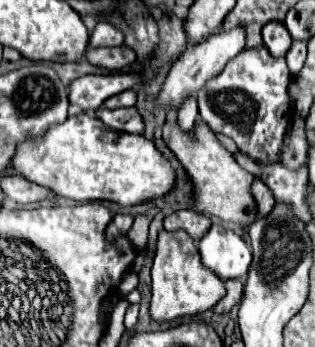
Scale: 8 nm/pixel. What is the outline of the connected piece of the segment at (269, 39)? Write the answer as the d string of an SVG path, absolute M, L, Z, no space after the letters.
M276 20L268 22L262 28L262 38L264 38L264 44L266 44L266 48L270 50L272 56L286 56L290 44L292 44L290 32L286 32L284 24L276 22Z

